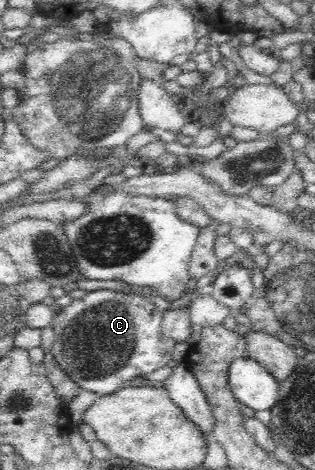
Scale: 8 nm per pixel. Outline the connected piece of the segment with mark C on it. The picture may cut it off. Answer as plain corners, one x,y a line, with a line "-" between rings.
101,289
87,292
81,298
71,302
58,314
54,314
51,327
54,329
54,342
50,347
55,361
67,373
81,390
93,391
108,396
118,389
127,387
139,375
147,375
165,367
171,360
176,341
162,332
164,312
158,310
145,296
126,294
123,291

